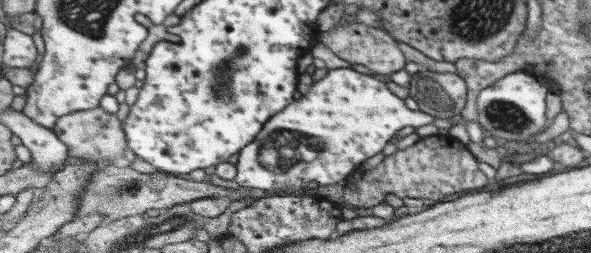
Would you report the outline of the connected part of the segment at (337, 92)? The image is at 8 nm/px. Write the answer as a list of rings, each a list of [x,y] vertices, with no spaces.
[[[354,68],[333,69],[324,79],[314,82],[312,89],[300,100],[294,101],[294,104],[274,116],[256,143],[245,147],[237,163],[239,173],[236,181],[243,187],[266,191],[283,187],[336,185],[348,179],[355,171],[361,171],[362,164],[368,159],[380,155],[388,143],[396,141],[396,135],[402,129],[424,127],[437,119],[424,111],[410,109],[402,97],[390,91],[388,82],[360,73]]]

